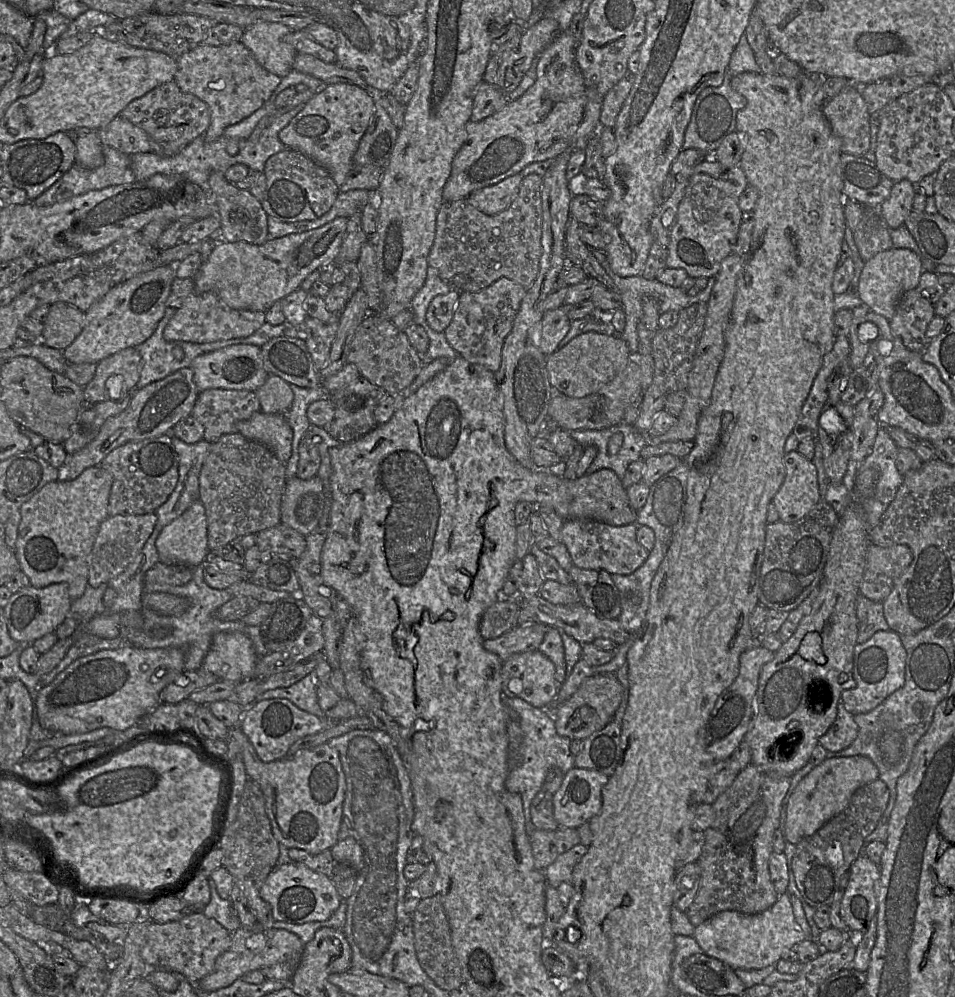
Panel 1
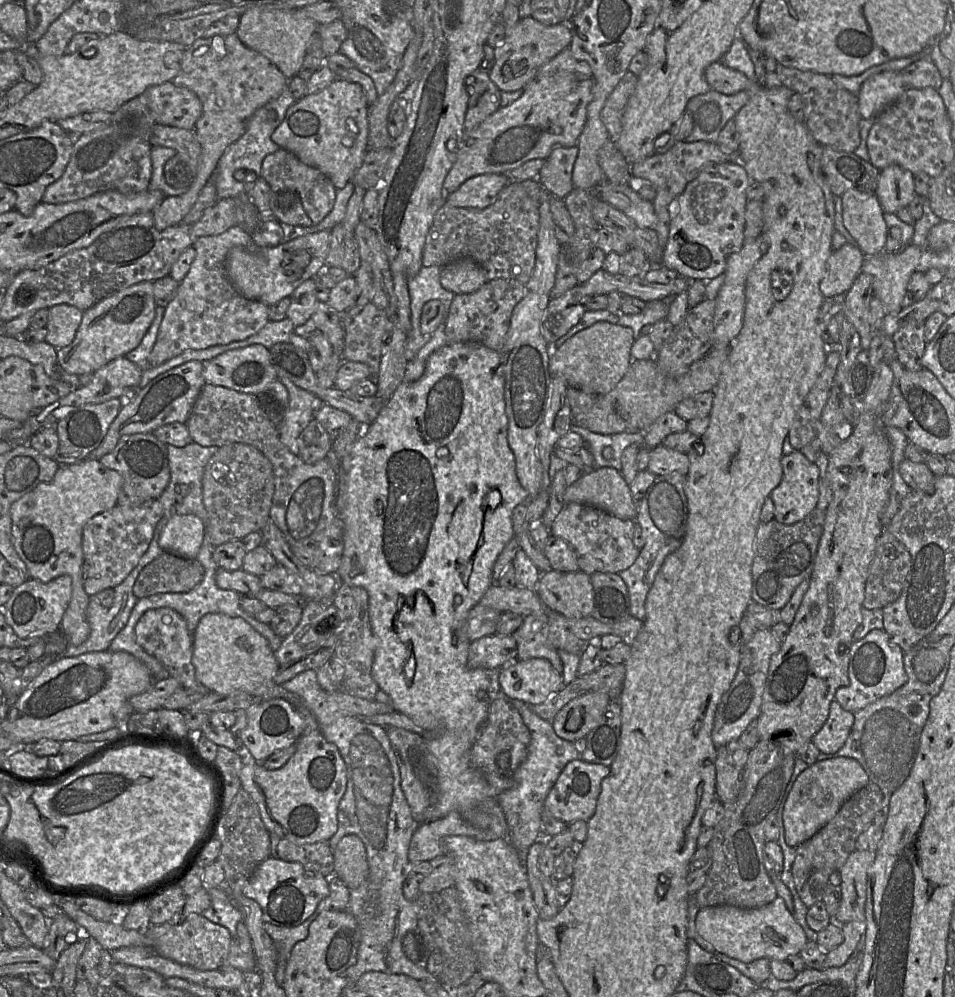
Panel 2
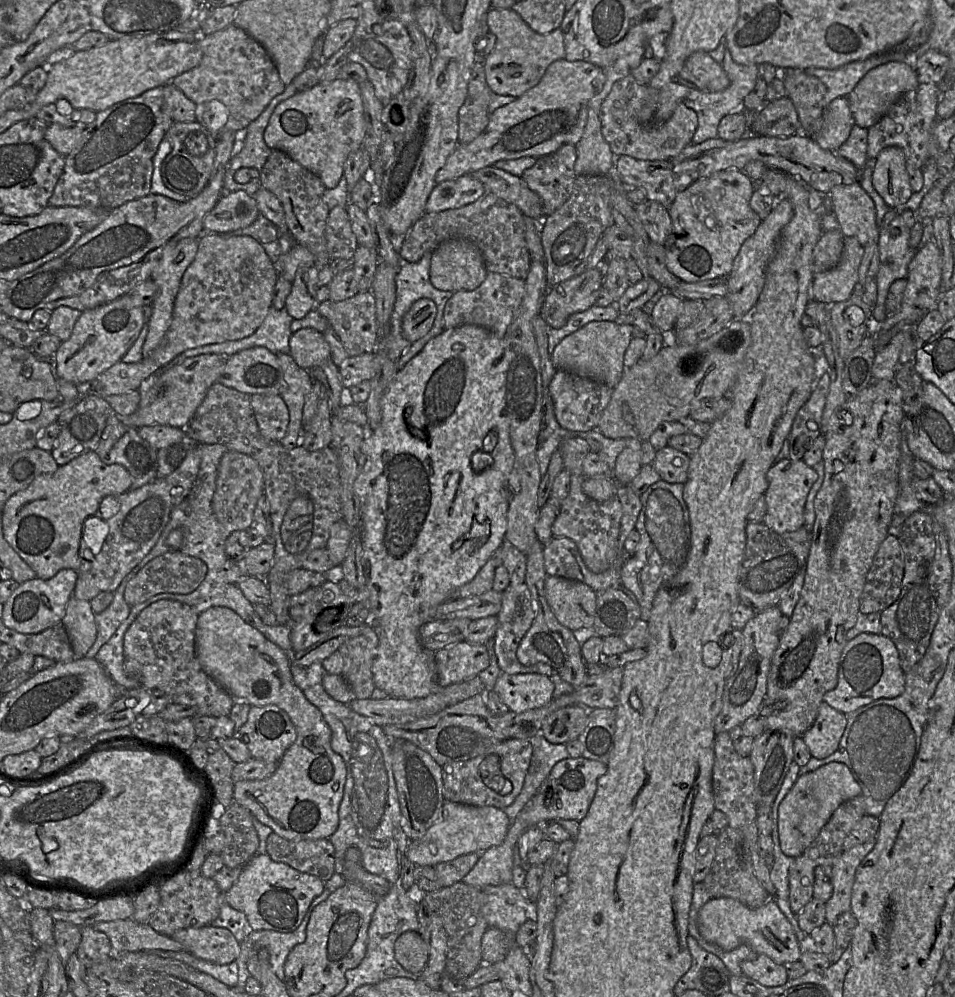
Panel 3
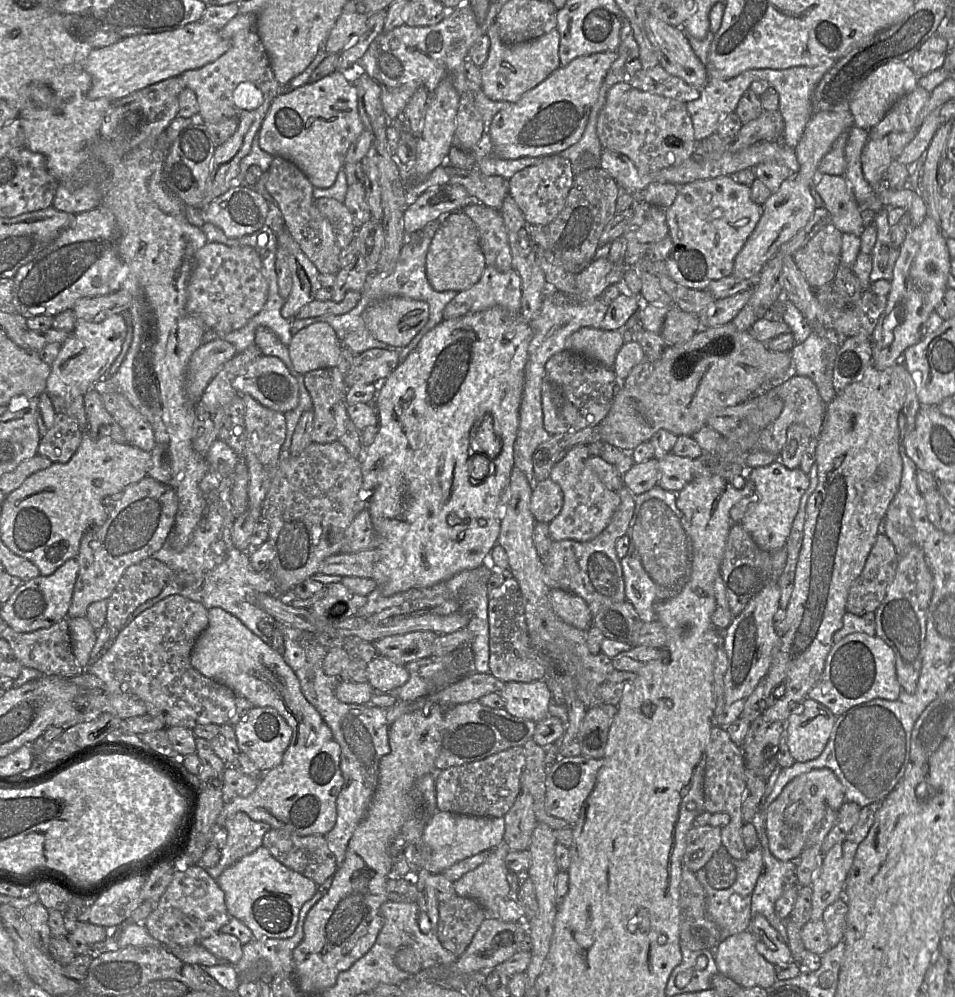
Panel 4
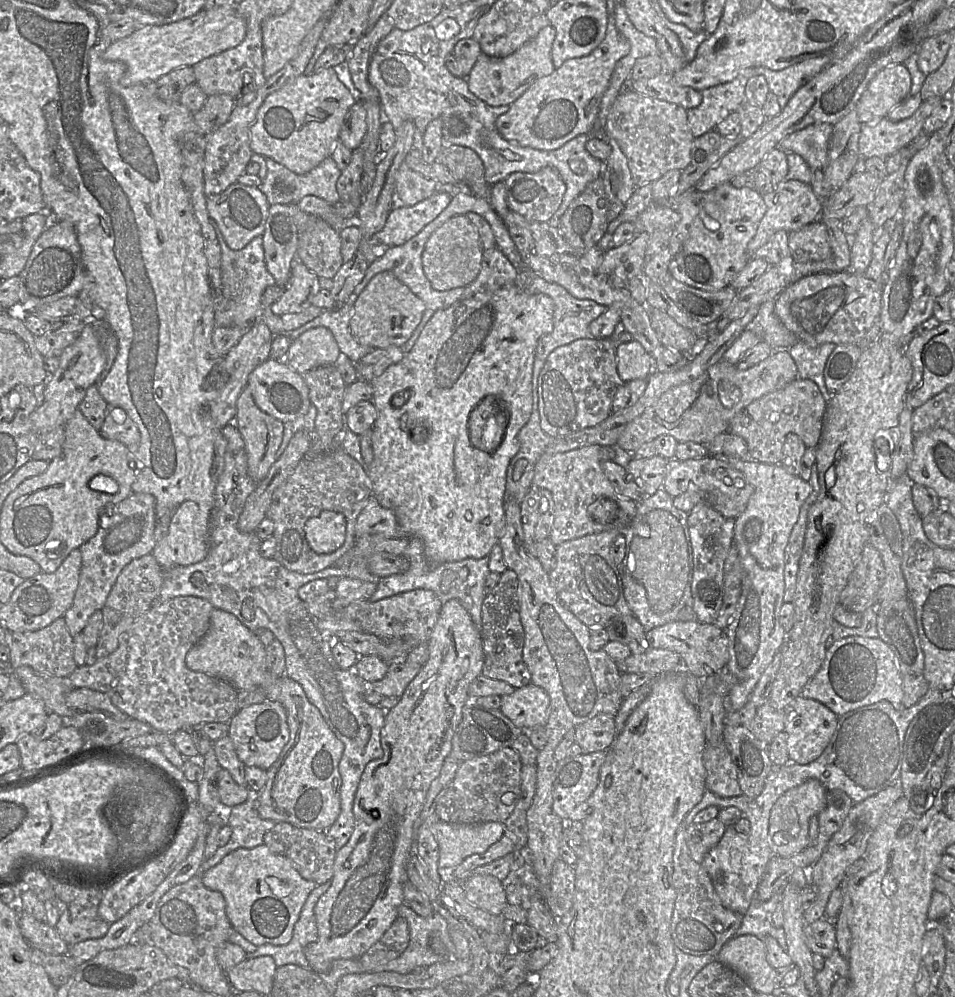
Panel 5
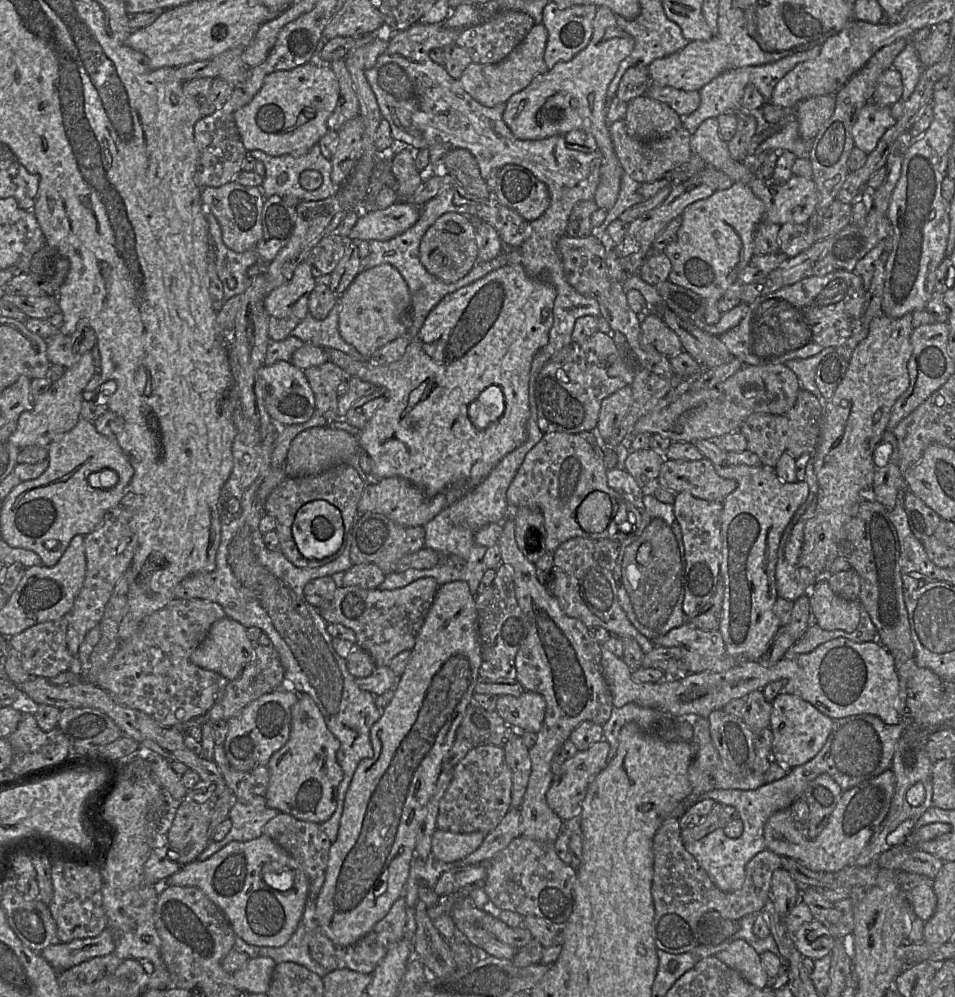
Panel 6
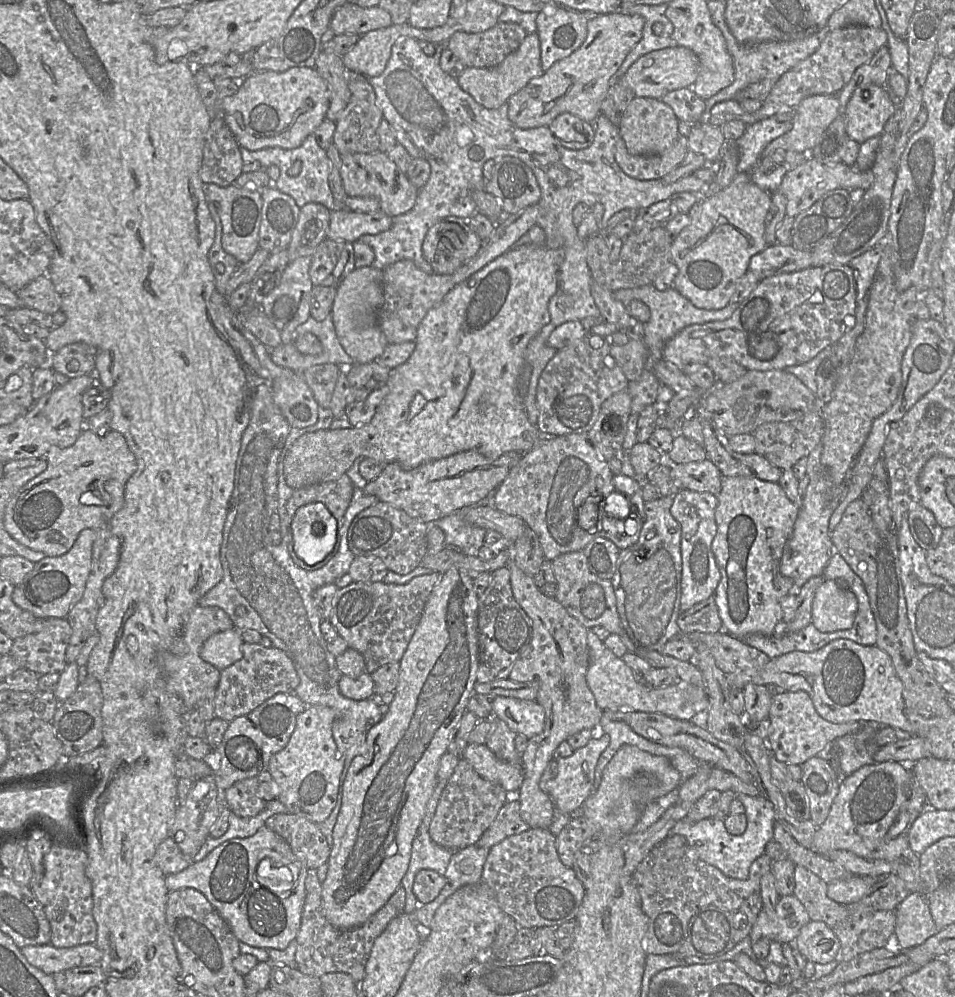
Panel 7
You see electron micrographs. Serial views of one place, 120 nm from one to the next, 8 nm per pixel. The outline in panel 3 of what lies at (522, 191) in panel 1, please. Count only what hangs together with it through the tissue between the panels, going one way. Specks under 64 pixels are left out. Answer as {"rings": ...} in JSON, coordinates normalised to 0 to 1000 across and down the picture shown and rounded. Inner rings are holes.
{"rings":[[[509,194],[499,202],[483,209],[462,213],[444,214],[425,234],[418,255],[421,260],[435,264],[446,253],[453,253],[463,243],[472,239],[486,239],[495,243],[504,252],[511,273],[550,281],[556,268],[556,259],[550,240],[550,217],[538,205],[534,205],[516,194]]]}

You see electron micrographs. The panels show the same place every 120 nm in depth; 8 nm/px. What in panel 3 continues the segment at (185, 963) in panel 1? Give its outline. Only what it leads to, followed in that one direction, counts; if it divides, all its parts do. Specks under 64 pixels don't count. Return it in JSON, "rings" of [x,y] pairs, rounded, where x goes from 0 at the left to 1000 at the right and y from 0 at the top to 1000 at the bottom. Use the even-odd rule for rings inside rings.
{"rings":[[[222,928],[187,932],[179,941],[190,946],[194,954],[204,960],[225,967],[240,967],[246,964],[252,955],[252,946],[242,934]]]}

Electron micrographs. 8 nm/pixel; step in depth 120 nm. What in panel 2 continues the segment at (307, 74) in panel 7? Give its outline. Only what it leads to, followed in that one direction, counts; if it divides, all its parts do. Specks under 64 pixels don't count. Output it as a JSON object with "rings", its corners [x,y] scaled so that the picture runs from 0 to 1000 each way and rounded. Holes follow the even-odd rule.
{"rings":[[[352,77],[343,86],[329,94],[320,94],[301,110],[284,139],[320,165],[340,175],[352,190],[361,188],[379,165],[386,133],[386,104],[376,83]]]}

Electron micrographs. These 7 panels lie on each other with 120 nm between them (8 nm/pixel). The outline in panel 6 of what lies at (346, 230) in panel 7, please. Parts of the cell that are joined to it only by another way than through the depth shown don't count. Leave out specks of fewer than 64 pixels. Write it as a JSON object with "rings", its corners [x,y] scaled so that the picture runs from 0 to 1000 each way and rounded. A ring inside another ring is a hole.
{"rings":[[[416,202],[403,210],[378,212],[363,241],[408,241],[431,228],[439,217],[440,207],[427,202]]]}

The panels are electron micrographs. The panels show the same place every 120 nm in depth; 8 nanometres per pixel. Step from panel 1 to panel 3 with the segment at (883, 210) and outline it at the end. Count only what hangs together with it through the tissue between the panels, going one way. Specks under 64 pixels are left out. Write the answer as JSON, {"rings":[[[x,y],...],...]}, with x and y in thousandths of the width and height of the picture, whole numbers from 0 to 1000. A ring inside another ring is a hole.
{"rings":[[[942,147],[926,148],[914,161],[913,186],[932,210],[952,201],[956,192],[947,151]]]}

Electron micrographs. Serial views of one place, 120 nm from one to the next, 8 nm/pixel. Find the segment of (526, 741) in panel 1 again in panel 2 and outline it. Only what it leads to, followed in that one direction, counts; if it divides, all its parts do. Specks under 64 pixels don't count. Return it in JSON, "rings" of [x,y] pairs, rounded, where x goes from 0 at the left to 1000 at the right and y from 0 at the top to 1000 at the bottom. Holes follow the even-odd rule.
{"rings":[[[523,693],[518,700],[532,703],[541,712],[555,735],[552,758],[537,777],[538,788],[520,797],[520,804],[531,825],[531,842],[550,869],[555,849],[568,840],[566,814],[570,801],[591,769],[600,762],[608,761],[608,756],[603,753],[599,744],[585,740],[578,725],[565,720],[556,708],[543,702],[533,701],[526,693]]]}

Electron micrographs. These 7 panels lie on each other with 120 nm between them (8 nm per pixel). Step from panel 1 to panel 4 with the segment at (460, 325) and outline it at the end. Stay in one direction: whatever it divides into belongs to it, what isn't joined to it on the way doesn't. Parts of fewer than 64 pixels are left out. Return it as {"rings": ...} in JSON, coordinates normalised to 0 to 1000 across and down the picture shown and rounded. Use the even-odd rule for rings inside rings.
{"rings":[[[510,267],[504,280],[493,289],[480,293],[466,307],[464,321],[480,319],[515,308],[525,308],[545,316],[547,281],[539,270],[525,273]]]}

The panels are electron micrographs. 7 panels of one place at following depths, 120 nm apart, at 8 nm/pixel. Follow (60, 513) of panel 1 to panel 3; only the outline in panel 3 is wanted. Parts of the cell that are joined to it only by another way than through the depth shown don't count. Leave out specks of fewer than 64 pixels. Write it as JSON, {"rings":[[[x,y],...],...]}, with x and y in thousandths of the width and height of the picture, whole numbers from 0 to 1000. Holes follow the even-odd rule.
{"rings":[[[98,452],[91,453],[62,467],[57,474],[39,477],[27,490],[14,495],[6,503],[2,515],[4,540],[37,573],[38,580],[50,582],[70,570],[79,572],[82,579],[83,547],[89,522],[104,516],[105,506],[111,498],[123,498],[134,492],[138,482],[138,477],[128,466],[112,466]],[[74,598],[64,622],[77,654],[77,661],[89,660],[102,639],[99,617],[92,603]]]}

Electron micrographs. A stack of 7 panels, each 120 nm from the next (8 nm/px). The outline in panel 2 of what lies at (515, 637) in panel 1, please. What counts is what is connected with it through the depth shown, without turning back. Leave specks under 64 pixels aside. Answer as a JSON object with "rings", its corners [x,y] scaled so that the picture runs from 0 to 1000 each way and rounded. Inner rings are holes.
{"rings":[[[536,636],[513,637],[496,642],[490,652],[491,670],[524,671],[541,662],[541,644]]]}

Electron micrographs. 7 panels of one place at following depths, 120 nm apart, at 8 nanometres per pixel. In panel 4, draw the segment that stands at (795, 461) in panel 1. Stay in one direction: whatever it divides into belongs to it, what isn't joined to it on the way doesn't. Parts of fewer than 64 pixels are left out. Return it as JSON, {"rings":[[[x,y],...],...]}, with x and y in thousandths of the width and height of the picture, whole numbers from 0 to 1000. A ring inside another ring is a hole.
{"rings":[[[814,460],[804,467],[791,468],[785,472],[785,481],[795,496],[795,503],[786,506],[776,523],[777,529],[800,553],[809,553],[822,548],[830,523],[838,509],[840,496],[848,486],[847,476],[838,468],[825,470]]]}

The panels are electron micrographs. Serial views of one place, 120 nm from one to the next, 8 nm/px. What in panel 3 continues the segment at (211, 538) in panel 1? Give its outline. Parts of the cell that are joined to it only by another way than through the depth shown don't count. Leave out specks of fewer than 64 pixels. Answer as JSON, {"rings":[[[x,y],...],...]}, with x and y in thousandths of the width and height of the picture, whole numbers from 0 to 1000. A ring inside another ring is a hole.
{"rings":[[[239,451],[230,461],[222,499],[223,514],[239,537],[245,533],[259,532],[266,526],[266,512],[276,495],[275,474],[270,464],[260,456]]]}

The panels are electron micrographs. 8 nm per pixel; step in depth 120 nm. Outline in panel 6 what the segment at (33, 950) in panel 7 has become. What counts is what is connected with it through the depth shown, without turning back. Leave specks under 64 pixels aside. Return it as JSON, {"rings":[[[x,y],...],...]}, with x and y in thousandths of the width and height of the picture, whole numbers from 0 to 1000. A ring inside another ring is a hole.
{"rings":[[[111,930],[102,940],[52,948],[41,957],[58,973],[70,973],[96,961],[118,956],[119,952],[117,935]]]}

